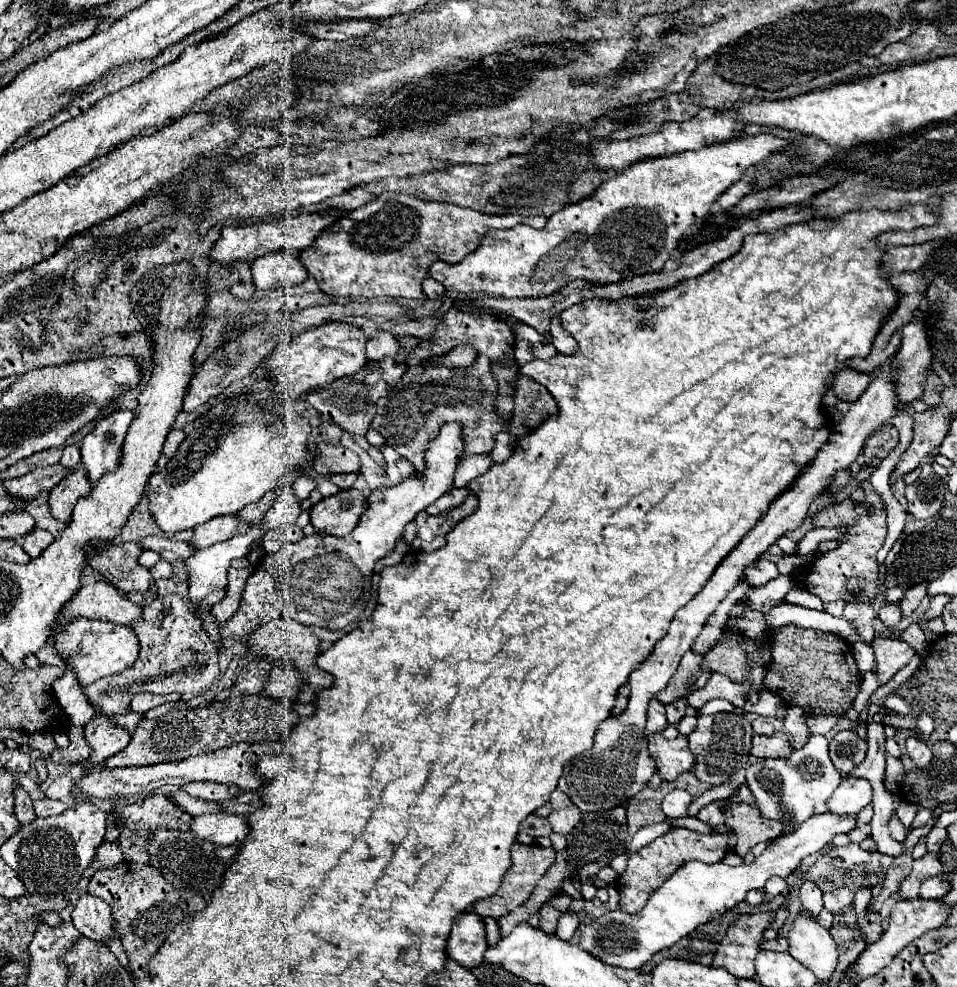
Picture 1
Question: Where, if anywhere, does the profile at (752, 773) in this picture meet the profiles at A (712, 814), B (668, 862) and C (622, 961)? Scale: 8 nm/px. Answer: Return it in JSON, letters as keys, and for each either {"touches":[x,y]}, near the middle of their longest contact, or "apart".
{"A":"apart","B":"apart","C":{"touches":[807,819]}}

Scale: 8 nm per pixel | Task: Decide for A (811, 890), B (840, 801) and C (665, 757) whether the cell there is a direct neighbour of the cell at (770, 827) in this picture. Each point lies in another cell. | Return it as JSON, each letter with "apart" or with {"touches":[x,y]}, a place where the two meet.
{"A":"apart","B":"apart","C":"apart"}

